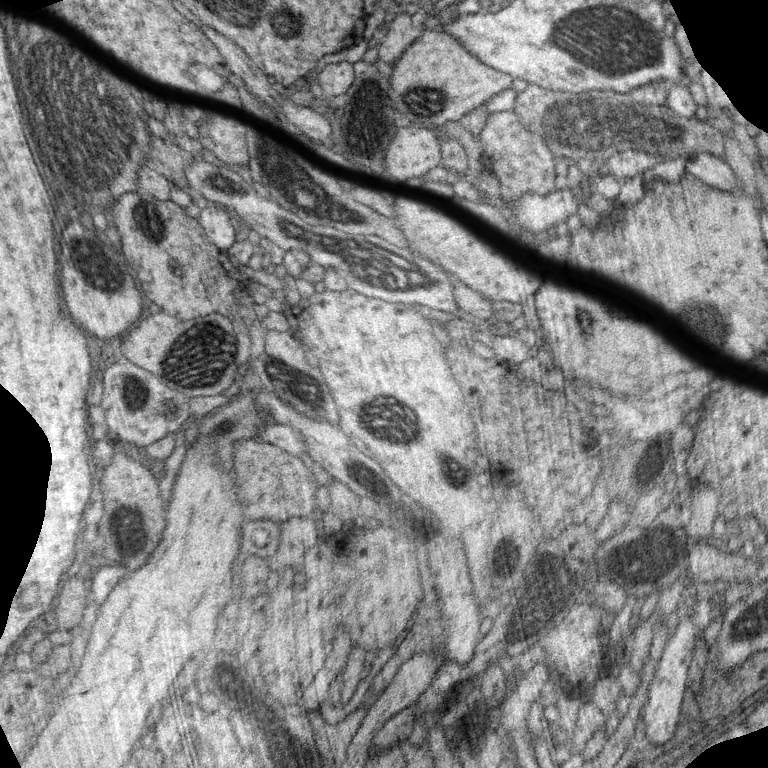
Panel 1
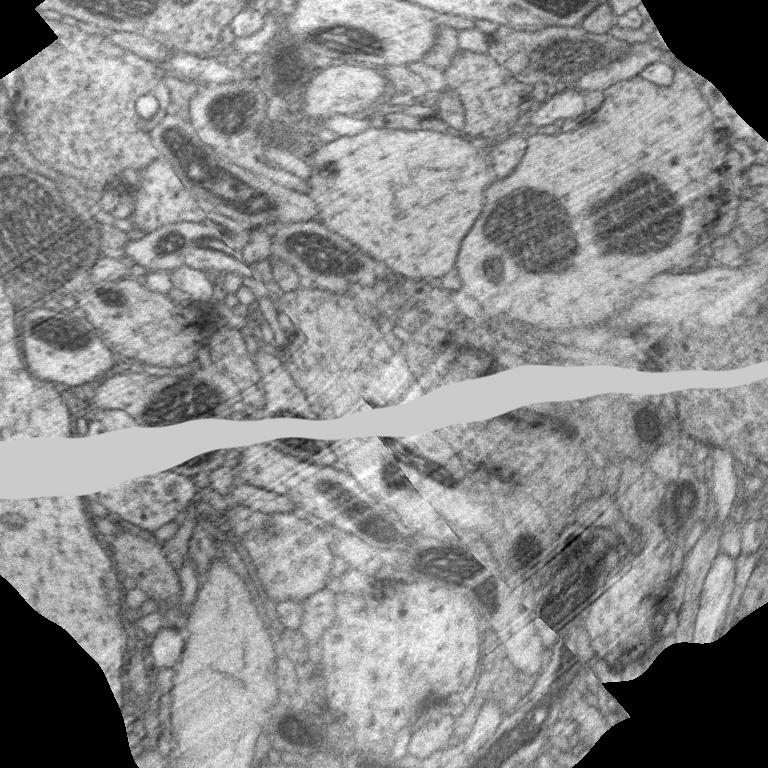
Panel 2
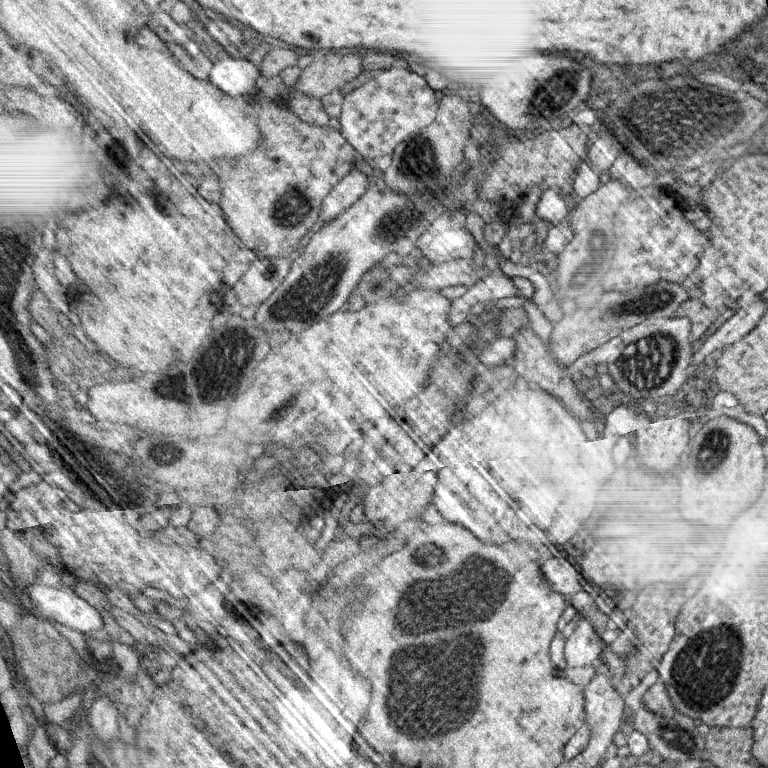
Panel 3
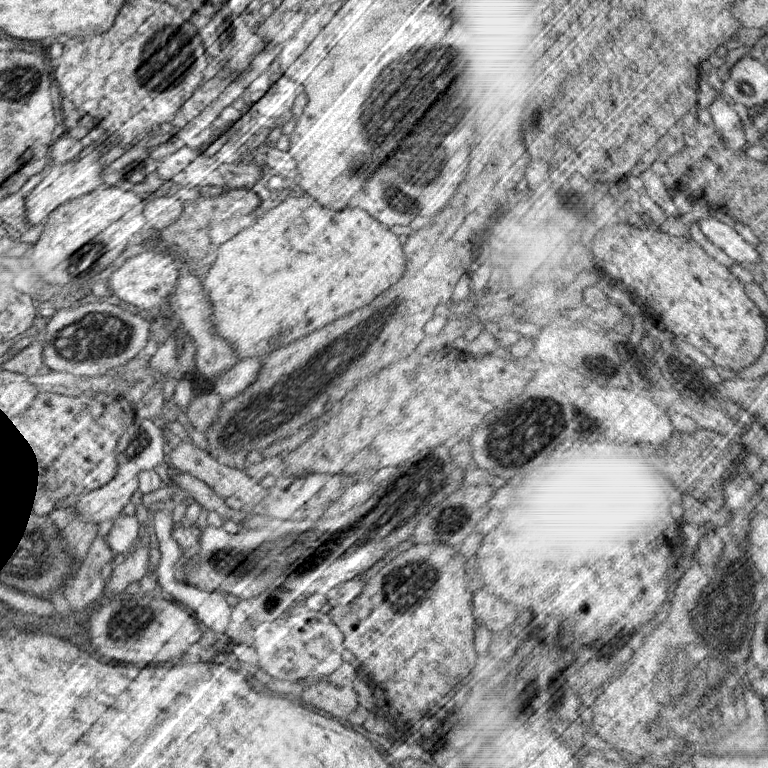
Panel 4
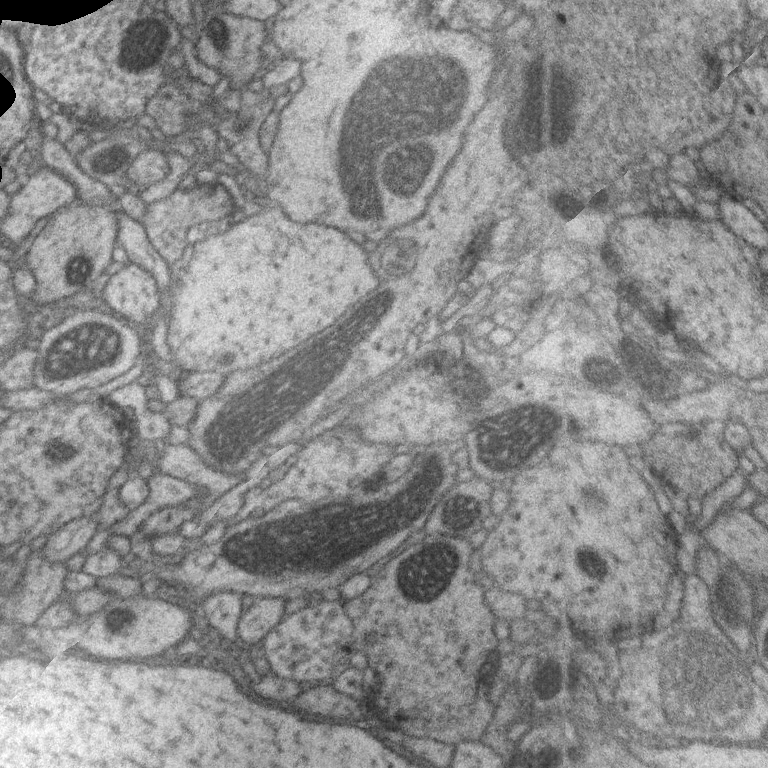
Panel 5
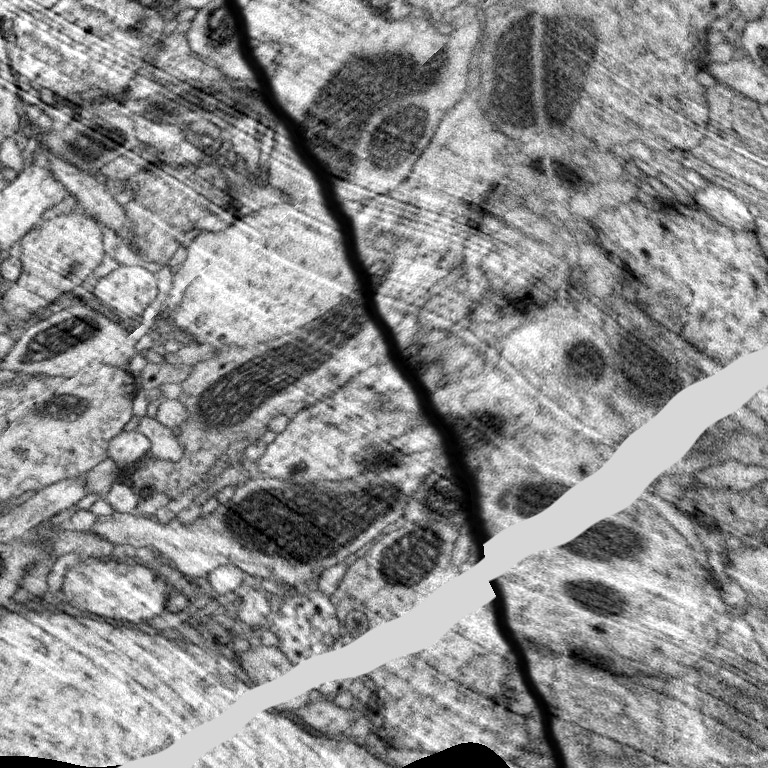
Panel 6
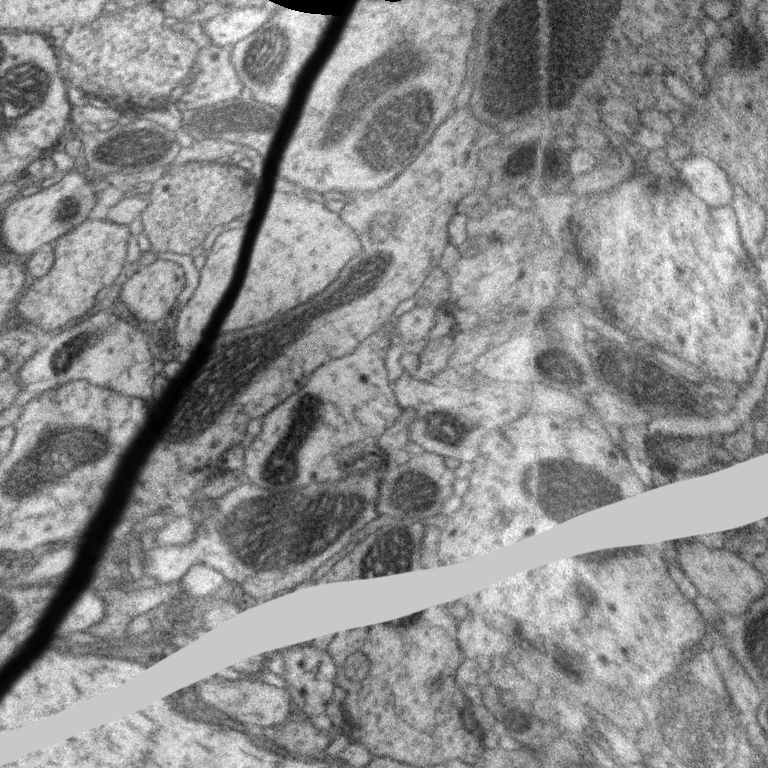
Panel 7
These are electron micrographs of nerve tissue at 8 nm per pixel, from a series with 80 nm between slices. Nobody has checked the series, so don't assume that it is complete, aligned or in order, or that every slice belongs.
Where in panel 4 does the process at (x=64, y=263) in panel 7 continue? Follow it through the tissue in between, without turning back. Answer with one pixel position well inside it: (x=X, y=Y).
(x=82, y=236)

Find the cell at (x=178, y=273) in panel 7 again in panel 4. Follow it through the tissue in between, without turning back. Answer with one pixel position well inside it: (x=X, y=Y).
(x=143, y=279)

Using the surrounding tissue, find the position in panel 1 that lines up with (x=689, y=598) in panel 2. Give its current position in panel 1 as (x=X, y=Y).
(x=647, y=654)

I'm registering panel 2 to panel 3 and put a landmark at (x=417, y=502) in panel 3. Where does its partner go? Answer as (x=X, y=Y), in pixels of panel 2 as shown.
(x=448, y=289)

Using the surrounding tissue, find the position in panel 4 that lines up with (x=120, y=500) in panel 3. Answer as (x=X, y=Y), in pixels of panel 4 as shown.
(x=649, y=328)

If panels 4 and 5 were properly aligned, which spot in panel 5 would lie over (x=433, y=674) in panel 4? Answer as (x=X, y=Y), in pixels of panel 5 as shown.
(x=454, y=655)

